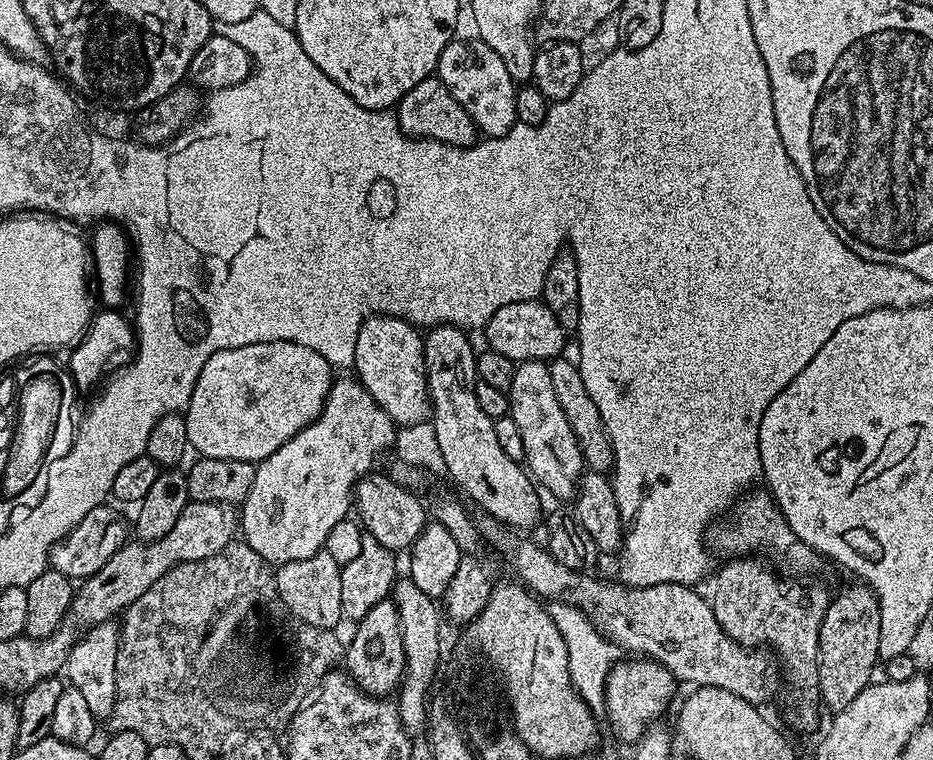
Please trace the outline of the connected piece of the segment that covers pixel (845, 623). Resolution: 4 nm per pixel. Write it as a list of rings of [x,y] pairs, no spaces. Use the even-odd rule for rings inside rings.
[[[855,582],[845,592],[831,597],[828,609],[820,623],[818,650],[820,651],[818,678],[820,699],[825,709],[838,713],[862,690],[873,683],[872,667],[881,659],[880,651],[880,603],[872,589],[863,582]]]

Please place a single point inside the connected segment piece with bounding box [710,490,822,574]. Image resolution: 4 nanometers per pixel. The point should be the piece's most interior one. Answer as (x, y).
(757, 526)

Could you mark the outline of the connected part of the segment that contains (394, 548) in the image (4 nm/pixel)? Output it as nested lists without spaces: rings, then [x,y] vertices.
[[[369,474],[360,477],[356,481],[354,493],[354,512],[358,517],[365,533],[371,534],[382,542],[390,551],[397,554],[404,554],[412,547],[412,543],[422,534],[426,523],[424,508],[420,500],[415,496],[415,491],[409,490],[405,485],[400,484],[391,475],[376,476]]]

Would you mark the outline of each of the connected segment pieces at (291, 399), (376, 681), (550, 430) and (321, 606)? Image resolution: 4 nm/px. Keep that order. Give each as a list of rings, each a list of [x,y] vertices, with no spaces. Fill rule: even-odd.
[[[258,342],[254,346],[218,350],[218,354],[210,354],[210,358],[206,358],[206,366],[202,366],[198,382],[194,382],[190,402],[183,413],[191,451],[210,458],[264,460],[274,454],[278,446],[290,442],[294,434],[319,418],[333,383],[332,365],[322,358],[322,354],[318,354],[318,350],[298,346],[298,342]]]
[[[389,598],[378,602],[378,606],[374,606],[370,614],[363,616],[355,628],[356,633],[353,634],[352,641],[346,644],[346,651],[342,656],[343,667],[367,696],[391,697],[401,685],[405,665],[399,610],[394,600]]]
[[[542,360],[519,361],[514,370],[514,382],[510,382],[506,395],[510,414],[522,434],[524,460],[533,481],[545,493],[548,491],[557,496],[558,501],[571,501],[580,487],[580,477],[586,467],[580,443],[554,394],[549,365]]]
[[[319,551],[310,558],[302,558],[298,562],[286,562],[275,569],[276,589],[280,595],[279,603],[292,611],[295,619],[306,622],[310,626],[335,629],[339,620],[345,619],[342,610],[342,565],[334,562],[330,554]]]

